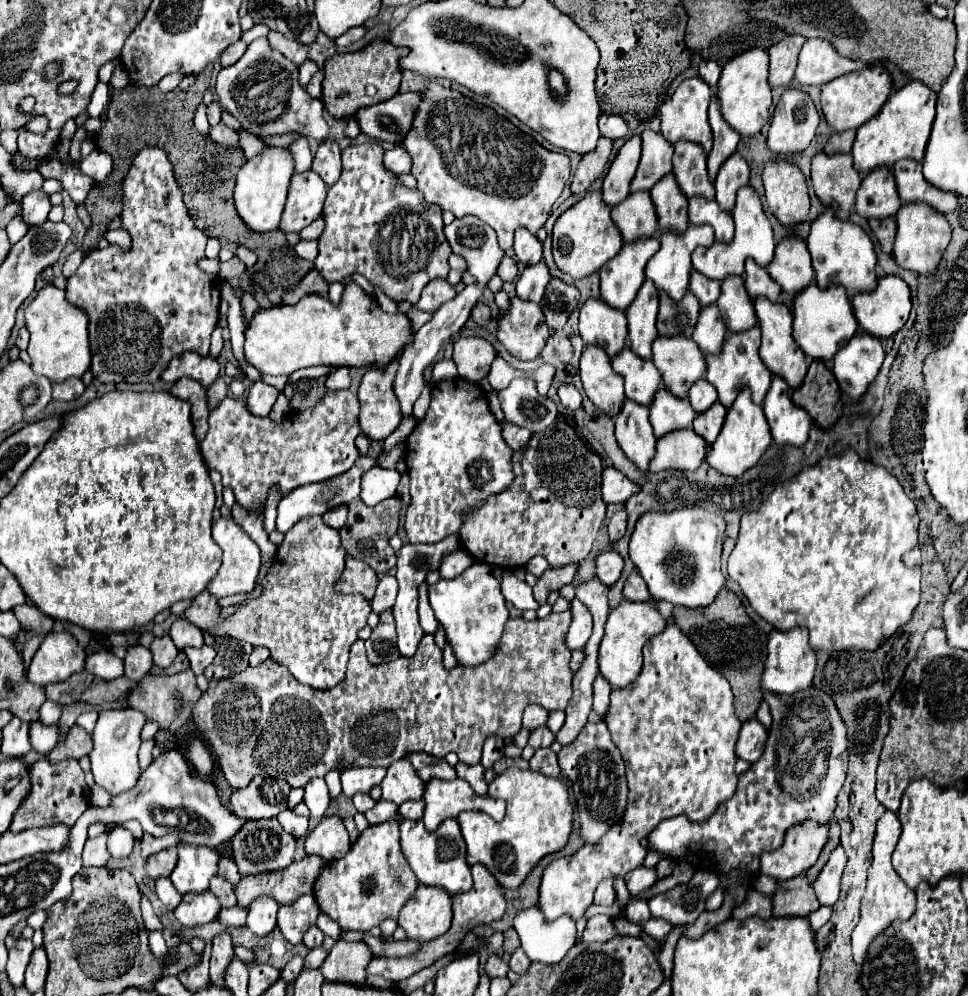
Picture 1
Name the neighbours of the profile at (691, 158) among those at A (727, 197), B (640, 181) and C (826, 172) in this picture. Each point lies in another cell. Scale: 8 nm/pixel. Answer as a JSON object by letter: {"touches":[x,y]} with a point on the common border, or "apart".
{"A":{"touches":[714,191]},"B":{"touches":[671,158]},"C":"apart"}

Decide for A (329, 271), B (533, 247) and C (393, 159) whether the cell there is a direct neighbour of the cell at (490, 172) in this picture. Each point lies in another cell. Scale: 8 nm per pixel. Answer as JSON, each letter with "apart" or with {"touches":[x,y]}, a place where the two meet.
{"A":{"touches":[429,201]},"B":{"touches":[526,229]},"C":{"touches":[410,157]}}

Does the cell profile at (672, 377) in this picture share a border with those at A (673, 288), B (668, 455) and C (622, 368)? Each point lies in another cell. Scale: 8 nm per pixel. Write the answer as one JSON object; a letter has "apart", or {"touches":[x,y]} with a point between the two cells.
{"A":"apart","B":"apart","C":{"touches":[658,371]}}

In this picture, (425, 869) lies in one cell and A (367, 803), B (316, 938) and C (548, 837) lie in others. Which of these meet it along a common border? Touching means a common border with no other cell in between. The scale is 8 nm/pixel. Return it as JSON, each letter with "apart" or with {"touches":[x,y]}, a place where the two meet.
{"A":"apart","B":"apart","C":{"touches":[464,842]}}

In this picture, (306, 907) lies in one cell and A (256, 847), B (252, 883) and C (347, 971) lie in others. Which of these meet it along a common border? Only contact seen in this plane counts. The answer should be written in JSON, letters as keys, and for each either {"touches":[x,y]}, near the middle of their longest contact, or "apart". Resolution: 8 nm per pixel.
{"A":"apart","B":{"touches":[296,898]},"C":"apart"}

